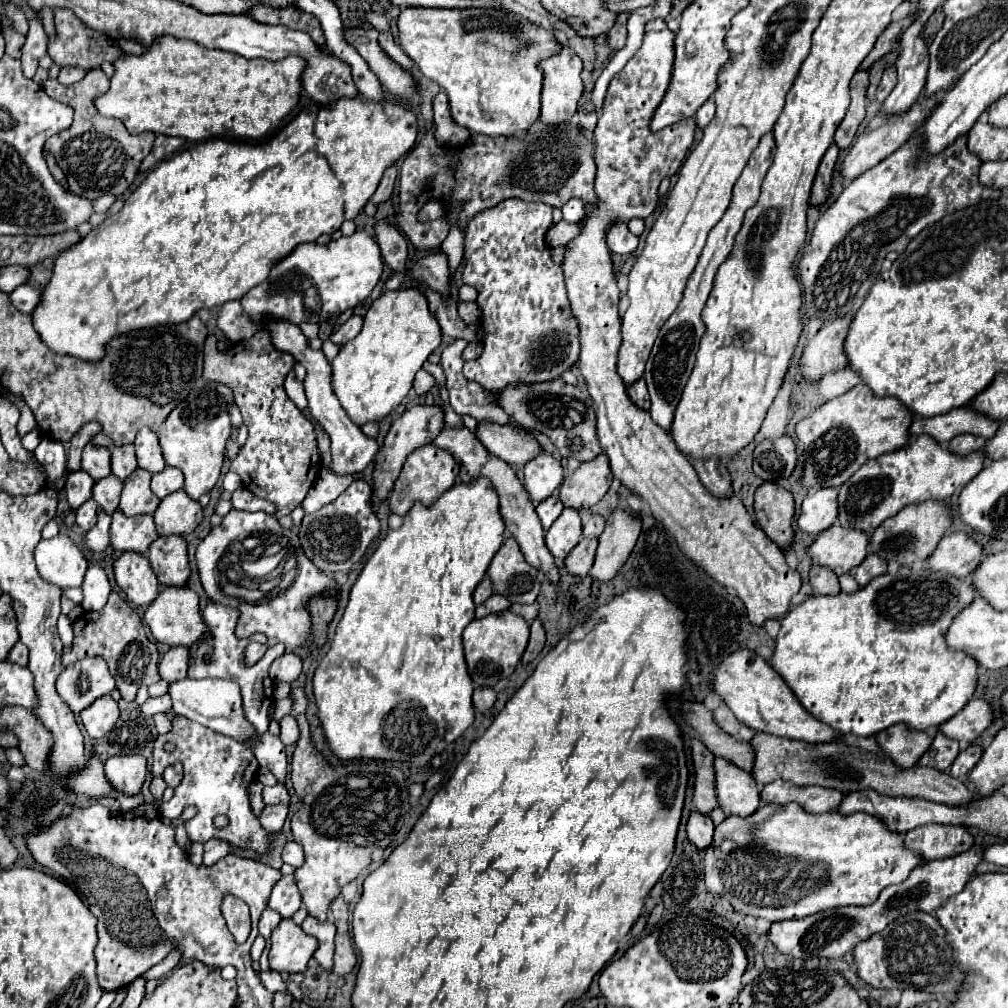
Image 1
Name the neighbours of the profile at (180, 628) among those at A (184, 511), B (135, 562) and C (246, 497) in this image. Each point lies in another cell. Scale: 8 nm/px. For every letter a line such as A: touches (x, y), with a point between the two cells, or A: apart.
A: apart
B: touches (154, 599)
C: apart

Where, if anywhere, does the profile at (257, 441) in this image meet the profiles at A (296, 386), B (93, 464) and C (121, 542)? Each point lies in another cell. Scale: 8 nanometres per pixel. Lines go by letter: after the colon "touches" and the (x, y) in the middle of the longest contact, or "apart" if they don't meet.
A: touches (288, 395)
B: apart
C: apart

